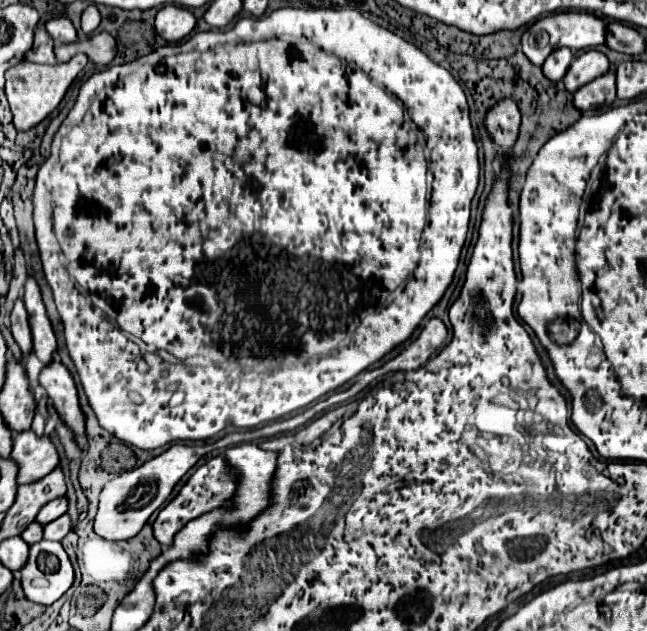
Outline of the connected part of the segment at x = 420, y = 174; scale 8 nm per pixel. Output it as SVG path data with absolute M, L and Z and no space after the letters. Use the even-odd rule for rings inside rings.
M288 6L267 16L243 17L228 31L198 32L183 43L168 44L130 64L96 71L81 85L70 114L54 136L50 158L38 170L32 196L32 218L44 276L54 294L66 346L100 426L128 446L154 450L172 442L212 438L228 428L228 424L236 428L256 428L302 410L320 396L344 386L348 380L384 358L392 348L406 342L452 284L466 242L470 206L478 182L478 146L462 86L420 48L390 30L380 28L356 8ZM392 94L404 102L412 122L426 136L428 150L432 150L428 152L428 158L412 124L404 124L404 110ZM426 166L430 166L434 174L430 204L426 204ZM120 312L124 312L124 322L142 322L142 338L150 338L152 322L162 322L162 350L147 344L152 348L150 352L142 353L141 349L134 352L130 339L133 335L118 328L116 316ZM149 353L158 354L163 362L158 365L158 370L140 374L140 356Z

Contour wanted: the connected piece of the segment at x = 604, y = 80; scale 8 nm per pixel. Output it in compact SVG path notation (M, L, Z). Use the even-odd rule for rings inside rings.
M608 72L608 76L600 76L600 80L592 80L590 84L582 86L574 92L574 106L580 112L610 106L616 100L616 78L614 72Z

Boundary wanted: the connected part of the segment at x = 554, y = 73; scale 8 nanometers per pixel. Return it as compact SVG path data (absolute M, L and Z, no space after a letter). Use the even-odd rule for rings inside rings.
M560 48L558 52L554 52L554 56L550 56L550 60L546 60L546 64L542 66L546 78L554 80L554 82L562 80L570 62L572 62L572 58L574 58L574 54L568 48Z

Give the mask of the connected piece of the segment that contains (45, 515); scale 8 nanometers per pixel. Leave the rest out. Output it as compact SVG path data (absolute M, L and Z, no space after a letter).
M66 498L52 500L50 504L46 504L46 506L44 506L44 508L38 512L38 516L36 516L36 522L38 522L38 524L42 524L42 526L46 526L48 522L52 522L52 520L60 518L60 516L66 512L66 506L68 506Z

